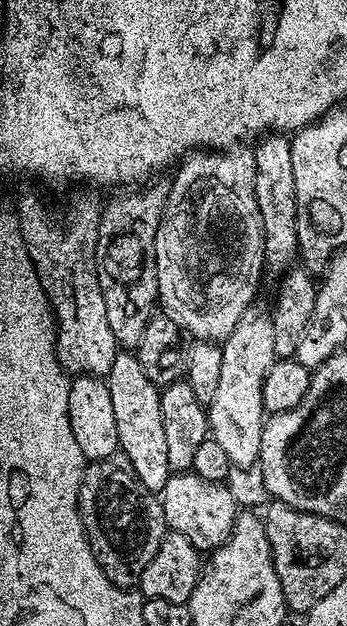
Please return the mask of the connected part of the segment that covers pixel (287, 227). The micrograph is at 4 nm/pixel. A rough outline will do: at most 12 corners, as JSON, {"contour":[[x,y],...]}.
{"contour":[[290,137],[253,146],[256,207],[266,269],[298,257],[298,208]]}

